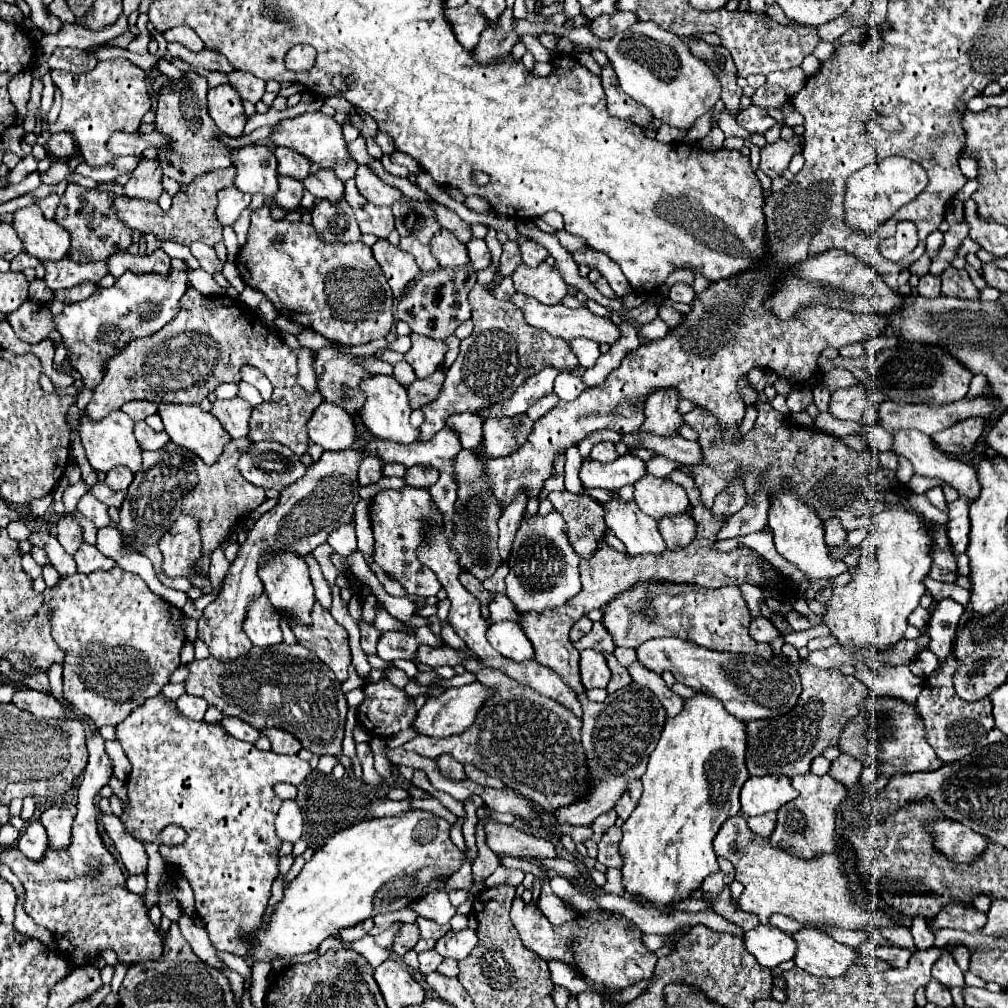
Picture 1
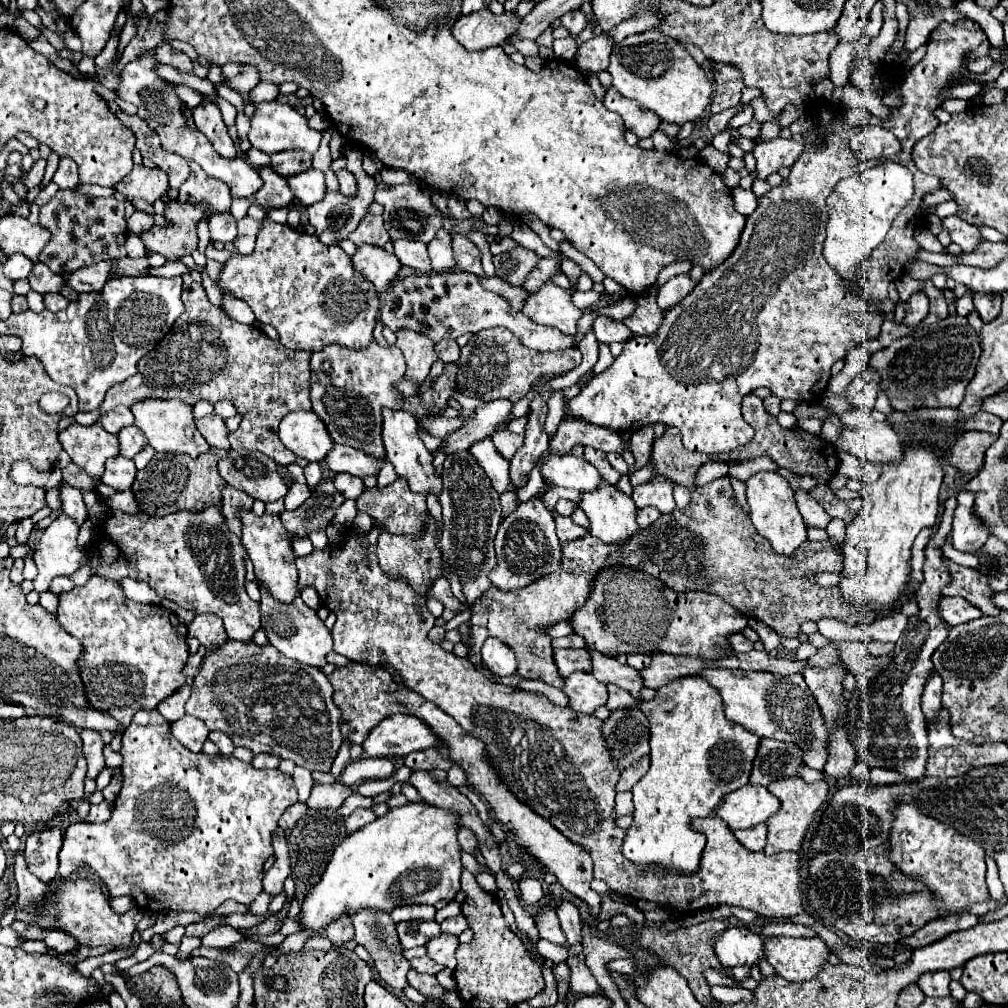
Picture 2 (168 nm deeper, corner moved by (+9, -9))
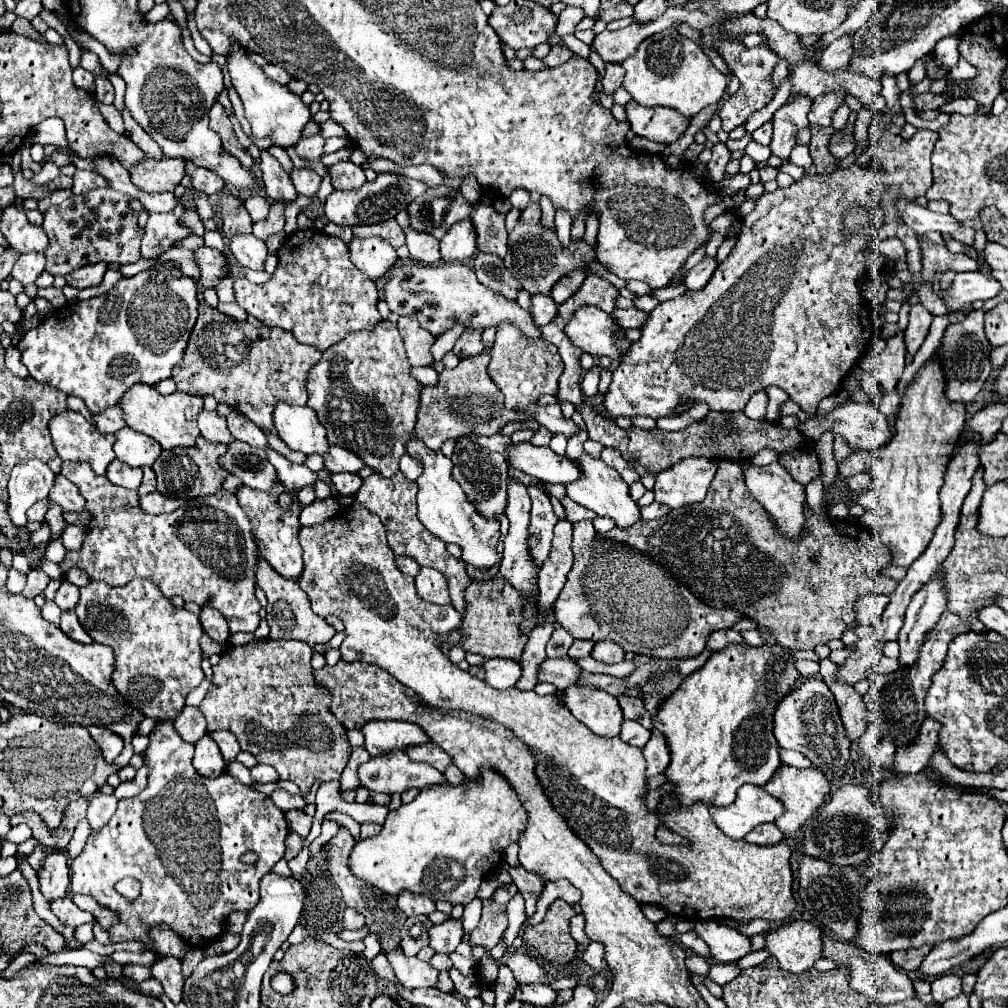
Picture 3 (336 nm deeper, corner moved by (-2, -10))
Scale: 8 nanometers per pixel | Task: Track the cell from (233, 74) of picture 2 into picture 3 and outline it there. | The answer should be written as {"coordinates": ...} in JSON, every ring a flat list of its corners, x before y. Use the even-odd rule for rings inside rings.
{"coordinates":[[264,65,262,71,264,71,270,79,274,79,276,83,280,83,280,85,286,85,286,83,290,81,290,75,288,75,282,67,278,67,278,65]]}

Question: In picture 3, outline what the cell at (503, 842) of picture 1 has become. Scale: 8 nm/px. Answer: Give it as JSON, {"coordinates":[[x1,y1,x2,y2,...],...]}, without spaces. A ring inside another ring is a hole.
{"coordinates":[[392,751,392,755,386,757,372,757,358,767,358,779,362,787,388,795,448,783,444,773,428,763,410,761,402,751]]}

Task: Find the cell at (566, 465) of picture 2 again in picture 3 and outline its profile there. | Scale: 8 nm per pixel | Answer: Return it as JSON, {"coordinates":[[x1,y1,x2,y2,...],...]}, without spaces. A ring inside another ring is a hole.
{"coordinates":[[518,443,508,447,508,459,522,473,552,485,568,485,582,477,582,469,576,461,568,459,566,455,556,455,550,447]]}

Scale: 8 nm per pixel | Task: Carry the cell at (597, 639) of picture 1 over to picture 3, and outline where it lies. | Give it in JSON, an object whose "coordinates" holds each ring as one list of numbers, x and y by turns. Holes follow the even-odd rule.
{"coordinates":[[558,657,558,659,546,659,540,667,538,681,546,681,556,685,560,691,576,685,582,675,582,667,572,657]]}

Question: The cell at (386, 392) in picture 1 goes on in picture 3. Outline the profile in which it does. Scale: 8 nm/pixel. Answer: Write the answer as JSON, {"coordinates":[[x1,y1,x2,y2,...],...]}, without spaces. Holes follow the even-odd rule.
{"coordinates":[[416,435,408,437,406,453,422,465,422,475,416,479,416,483,418,483,418,519,424,523,424,527,446,543,458,543,462,547,462,559,466,563,474,567,496,565,500,561,496,553,500,523,486,521,474,511,462,487,452,479,452,461,444,457,442,451,432,451,424,447,424,443]]}

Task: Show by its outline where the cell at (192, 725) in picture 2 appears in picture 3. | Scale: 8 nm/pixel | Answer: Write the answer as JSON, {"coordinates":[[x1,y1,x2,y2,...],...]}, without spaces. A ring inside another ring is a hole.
{"coordinates":[[210,733,200,737,194,747,196,747,196,751,194,751,194,767,196,767,196,771,200,771,200,775,212,777,212,775,220,775,224,771,226,763,222,759,222,753,220,753,218,745,210,737]]}

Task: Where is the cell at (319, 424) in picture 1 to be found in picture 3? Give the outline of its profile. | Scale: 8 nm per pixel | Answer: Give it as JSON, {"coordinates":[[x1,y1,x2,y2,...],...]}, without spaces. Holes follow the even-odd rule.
{"coordinates":[[280,403,274,411,274,425,278,429,278,437,294,451,302,451,304,455,326,455,330,449,326,429,310,407]]}

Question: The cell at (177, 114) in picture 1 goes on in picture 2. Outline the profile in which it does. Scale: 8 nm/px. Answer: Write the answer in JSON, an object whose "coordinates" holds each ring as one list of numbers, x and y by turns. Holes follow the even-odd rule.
{"coordinates":[[191,166,189,180,179,188,179,202,205,202,205,220,209,220,213,214,229,212,231,194,225,182,209,178,199,166]]}

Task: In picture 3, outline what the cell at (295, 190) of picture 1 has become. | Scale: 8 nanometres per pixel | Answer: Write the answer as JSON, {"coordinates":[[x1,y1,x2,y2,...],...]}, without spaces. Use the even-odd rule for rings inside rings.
{"coordinates":[[262,151,262,155,260,155,260,169,262,169,262,179,264,179,264,189,266,189,266,195,270,201,274,201,274,203,296,201,298,193,292,187,290,175,266,151]]}

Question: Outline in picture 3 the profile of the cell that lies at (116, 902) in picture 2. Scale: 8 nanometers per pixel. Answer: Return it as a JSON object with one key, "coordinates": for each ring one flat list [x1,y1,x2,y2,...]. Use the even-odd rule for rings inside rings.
{"coordinates":[[164,957,164,959,158,959,158,961,150,967,152,977,162,983,164,993,166,993,174,1003,178,1003,178,1001,182,999,184,979,182,979,181,963,180,959]]}

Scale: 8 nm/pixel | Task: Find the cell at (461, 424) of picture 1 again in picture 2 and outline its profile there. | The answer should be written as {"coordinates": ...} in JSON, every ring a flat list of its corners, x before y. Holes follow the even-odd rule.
{"coordinates":[[483,438,483,440,475,442,469,452,481,464,481,468,487,472,487,476,493,482,493,488,499,494,503,494,505,490,513,490,513,482,509,478,509,460,501,458,501,454,495,450,491,438]]}

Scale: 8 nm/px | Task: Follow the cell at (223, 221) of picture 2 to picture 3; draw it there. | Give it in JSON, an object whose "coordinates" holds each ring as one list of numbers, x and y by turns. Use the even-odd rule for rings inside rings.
{"coordinates":[[238,233,230,239,230,251,234,253,236,261,242,265,242,267,250,267,254,271,262,271,264,267,264,261,268,257,268,249,266,249,266,243,256,239,254,235,244,235,244,233]]}

